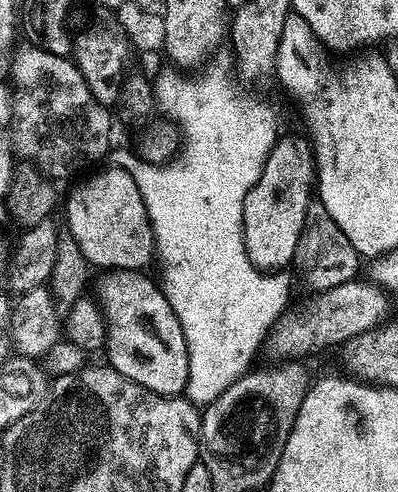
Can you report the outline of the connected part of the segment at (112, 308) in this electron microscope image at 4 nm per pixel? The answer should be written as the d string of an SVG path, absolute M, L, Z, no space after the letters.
M110 271L105 274L100 304L106 316L106 344L110 368L140 383L161 397L176 397L186 392L188 347L180 319L172 311L165 292L145 272Z

